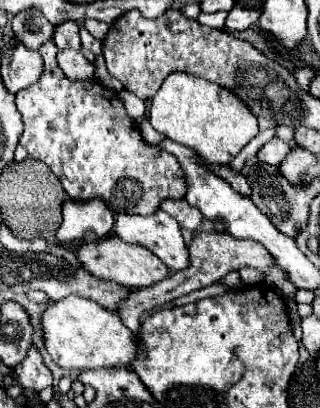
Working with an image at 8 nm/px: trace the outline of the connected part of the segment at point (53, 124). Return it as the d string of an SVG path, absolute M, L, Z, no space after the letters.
M48 40L38 48L44 70L36 84L28 86L24 92L16 94L16 106L24 120L24 134L20 144L28 154L44 162L60 180L64 192L74 200L92 200L100 198L114 214L154 214L160 208L160 200L184 198L186 196L186 178L180 162L170 152L164 152L156 146L144 142L138 126L126 114L122 100L114 90L104 88L96 80L68 80L56 62L58 48L54 40Z

